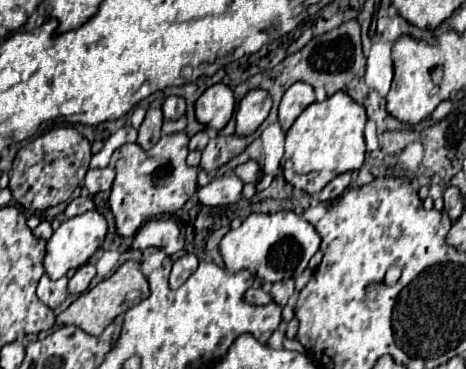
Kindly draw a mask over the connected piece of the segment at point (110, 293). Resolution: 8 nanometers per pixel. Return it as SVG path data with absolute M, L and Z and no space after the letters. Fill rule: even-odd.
M127 261L123 263L109 279L101 281L99 285L95 285L93 289L85 291L83 295L79 295L61 315L57 315L57 323L65 325L65 323L73 323L77 327L81 327L85 333L89 335L101 335L103 329L121 313L125 313L127 303L125 303L125 295L133 289L141 289L143 295L149 295L149 287L147 287L147 279L139 269L137 261Z

